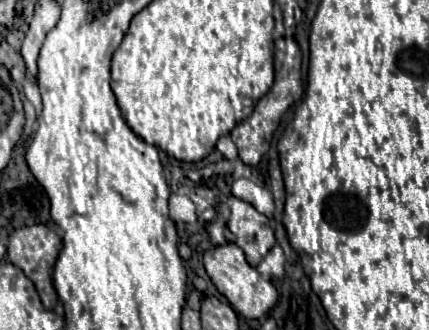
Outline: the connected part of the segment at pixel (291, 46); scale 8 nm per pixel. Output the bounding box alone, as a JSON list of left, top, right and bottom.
[230,36,304,166]

